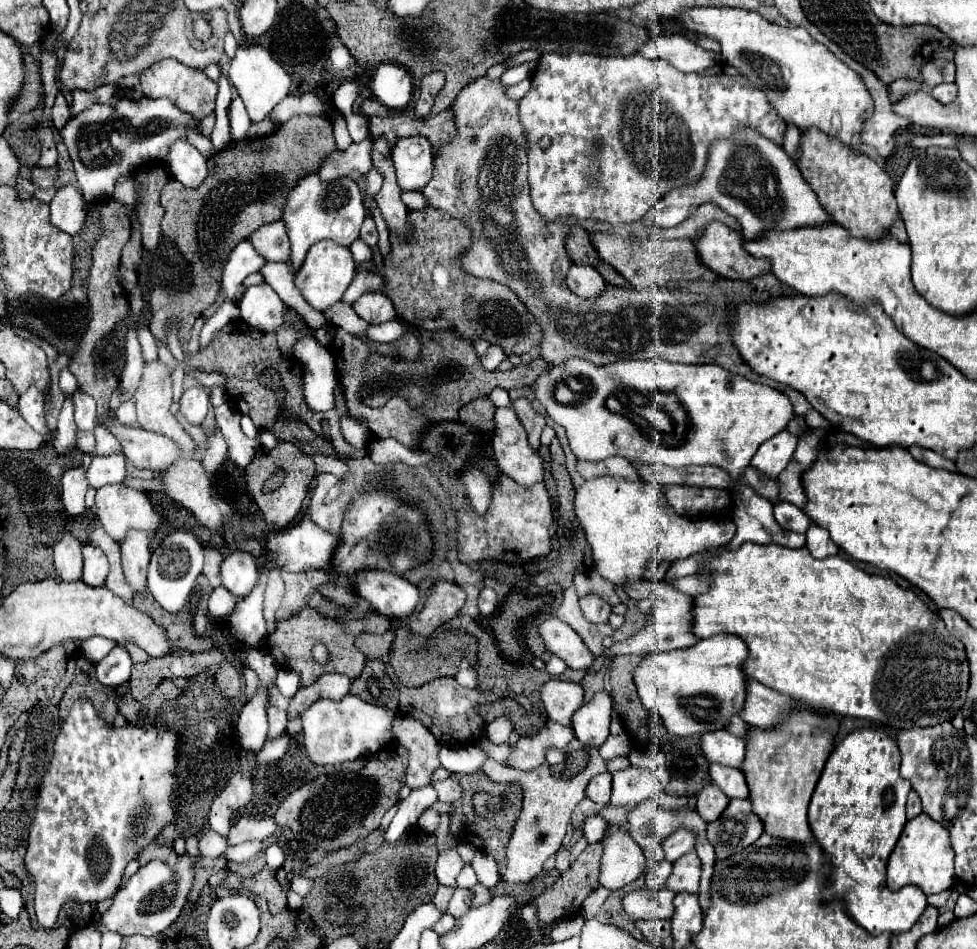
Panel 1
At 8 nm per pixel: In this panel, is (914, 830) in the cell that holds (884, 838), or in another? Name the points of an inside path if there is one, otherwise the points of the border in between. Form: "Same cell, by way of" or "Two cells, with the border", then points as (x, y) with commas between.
Two cells, with the border (908, 818), (907, 824), (887, 863), (887, 887), (893, 891), (898, 891), (904, 886), (917, 886), (926, 896)

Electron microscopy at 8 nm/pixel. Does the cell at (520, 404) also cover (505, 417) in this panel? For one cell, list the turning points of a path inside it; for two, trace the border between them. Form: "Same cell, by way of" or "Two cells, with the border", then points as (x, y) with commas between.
Two cells, with the border (511, 406), (515, 410), (519, 421), (523, 424), (529, 445), (536, 452), (539, 452)

